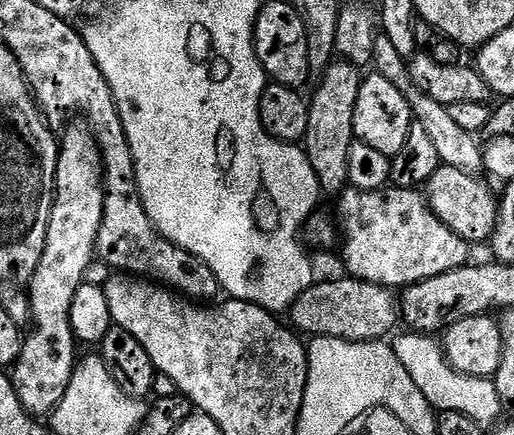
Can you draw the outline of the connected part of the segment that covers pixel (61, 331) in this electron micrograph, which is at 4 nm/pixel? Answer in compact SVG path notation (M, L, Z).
M88 157L86 161L90 161L90 163L63 163L60 159L55 162L57 185L64 191L72 191L72 195L55 196L42 261L28 286L32 317L37 329L36 334L30 338L27 336L23 342L18 357L20 361L16 373L18 377L18 379L16 378L16 390L17 399L20 400L25 414L32 417L35 416L34 414L47 416L62 402L71 381L73 381L73 374L78 364L78 354L76 355L78 342L70 323L71 307L81 290L79 289L80 282L83 281L84 274L87 273L88 266L92 263L92 255L94 259L97 254L96 238L104 216L104 162L102 157Z

